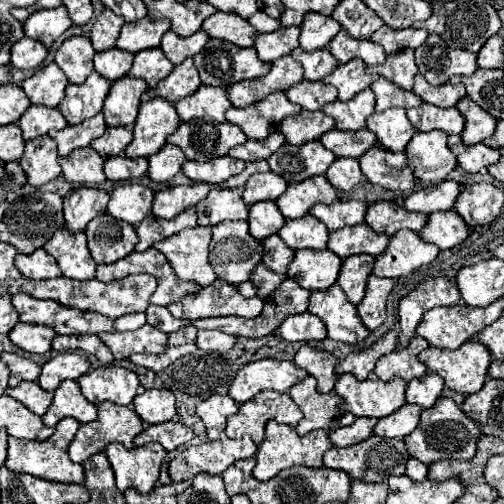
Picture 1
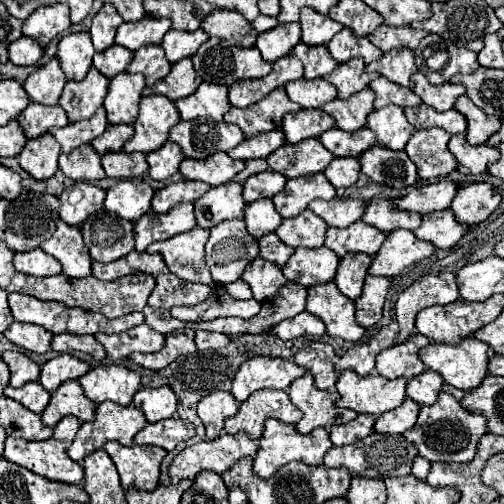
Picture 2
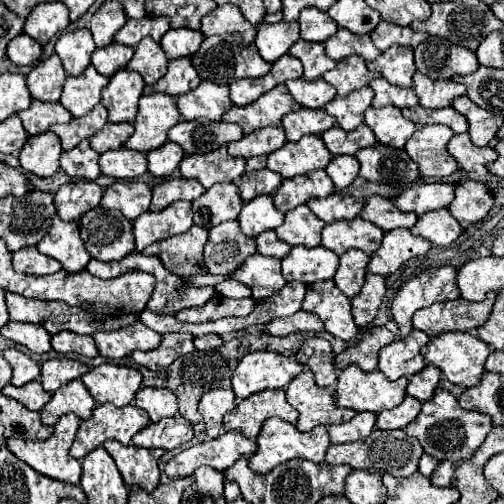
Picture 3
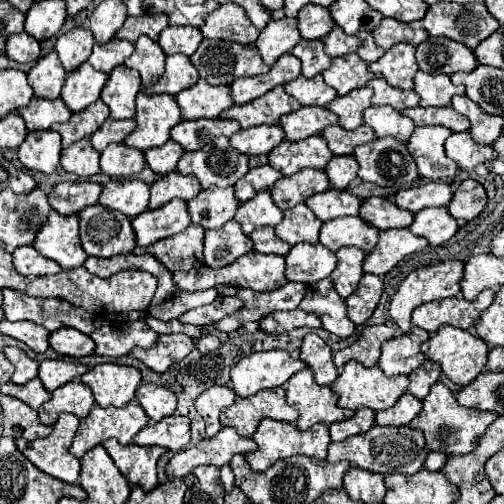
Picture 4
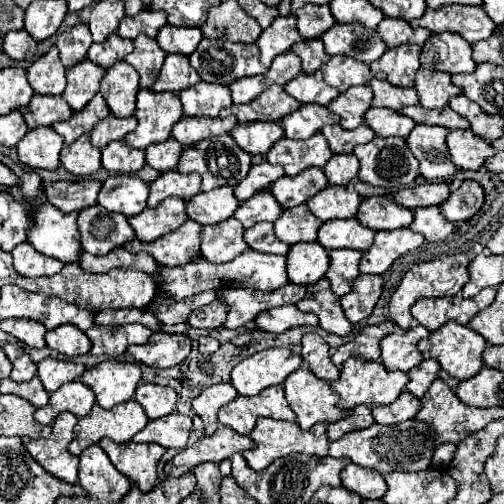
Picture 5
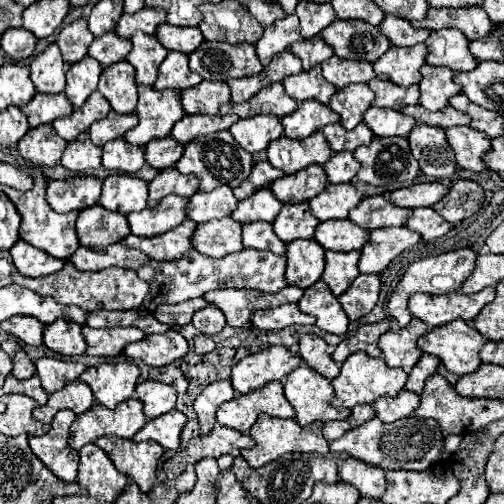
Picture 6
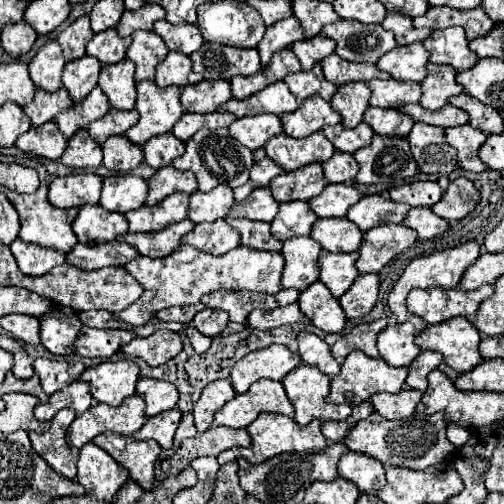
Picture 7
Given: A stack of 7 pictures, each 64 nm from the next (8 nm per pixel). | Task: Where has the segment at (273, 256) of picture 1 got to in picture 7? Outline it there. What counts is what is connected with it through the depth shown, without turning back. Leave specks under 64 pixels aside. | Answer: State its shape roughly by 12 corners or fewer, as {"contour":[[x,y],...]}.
{"contour":[[224,218],[242,246],[280,252],[268,222]]}

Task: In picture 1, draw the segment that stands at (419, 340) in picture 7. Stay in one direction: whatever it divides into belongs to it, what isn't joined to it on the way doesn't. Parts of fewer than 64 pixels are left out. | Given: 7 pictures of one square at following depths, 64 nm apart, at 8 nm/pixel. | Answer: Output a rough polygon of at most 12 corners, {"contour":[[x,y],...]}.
{"contour":[[478,340],[430,346],[420,360],[448,388],[484,386],[492,356]]}

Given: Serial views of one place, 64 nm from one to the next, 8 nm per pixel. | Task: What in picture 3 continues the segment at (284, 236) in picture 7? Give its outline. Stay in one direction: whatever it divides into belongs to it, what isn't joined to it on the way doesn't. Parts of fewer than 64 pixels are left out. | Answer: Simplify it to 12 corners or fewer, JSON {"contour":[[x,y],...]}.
{"contour":[[304,204],[276,228],[290,246],[318,246],[326,226]]}

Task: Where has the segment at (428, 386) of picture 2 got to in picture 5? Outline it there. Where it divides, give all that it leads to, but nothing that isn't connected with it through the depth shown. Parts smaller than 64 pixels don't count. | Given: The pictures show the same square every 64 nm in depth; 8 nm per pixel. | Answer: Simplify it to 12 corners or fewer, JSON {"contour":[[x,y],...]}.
{"contour":[[422,360],[408,372],[408,392],[416,398],[438,378],[440,364]]}

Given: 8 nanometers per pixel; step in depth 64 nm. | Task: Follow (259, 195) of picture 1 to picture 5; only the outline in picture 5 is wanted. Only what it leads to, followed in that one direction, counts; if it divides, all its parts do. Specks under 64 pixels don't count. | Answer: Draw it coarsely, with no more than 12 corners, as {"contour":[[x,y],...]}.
{"contour":[[268,162],[252,166],[248,176],[234,188],[244,202],[270,188],[284,170]]}

